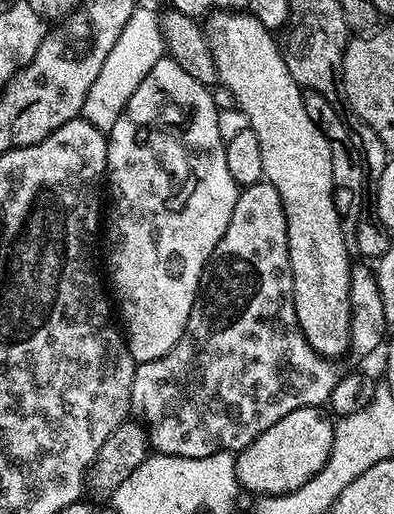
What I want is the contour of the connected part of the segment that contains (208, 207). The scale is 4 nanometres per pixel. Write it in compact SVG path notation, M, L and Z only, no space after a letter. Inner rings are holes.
M164 57L156 61L148 77L140 81L106 140L108 210L104 215L104 235L106 231L108 283L117 314L118 311L122 314L120 323L124 328L126 348L135 364L164 357L176 341L180 341L192 313L194 298L198 295L202 271L210 260L212 249L216 249L220 237L224 237L228 221L232 221L232 209L236 209L240 188L236 181L232 181L232 173L228 173L224 134L218 124L218 107L210 92L209 86L186 73L177 61ZM156 167L158 171L162 171L162 167L166 171L168 167L176 177L180 175L180 201L172 207L156 207L156 201L152 203L150 173L156 173Z

